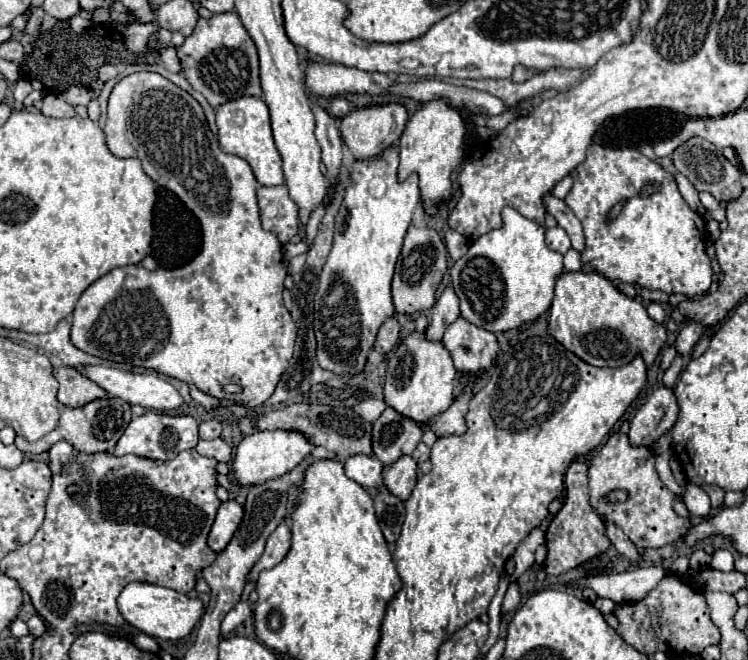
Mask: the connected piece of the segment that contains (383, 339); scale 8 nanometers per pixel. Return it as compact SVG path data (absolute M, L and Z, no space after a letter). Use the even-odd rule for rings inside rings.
M396 318L386 320L386 322L382 324L382 328L380 328L380 332L378 332L374 350L376 350L376 352L382 352L382 354L390 352L390 350L398 344L398 340L400 340L400 328L402 328L402 326L400 326L400 322L398 322Z

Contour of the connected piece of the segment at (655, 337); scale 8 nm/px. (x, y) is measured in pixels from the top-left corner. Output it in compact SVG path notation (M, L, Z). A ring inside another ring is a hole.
M562 272L556 278L554 302L548 318L550 334L578 358L594 366L620 366L632 362L636 352L652 366L662 344L666 342L666 328L656 324L646 308L616 288L610 278L596 272Z

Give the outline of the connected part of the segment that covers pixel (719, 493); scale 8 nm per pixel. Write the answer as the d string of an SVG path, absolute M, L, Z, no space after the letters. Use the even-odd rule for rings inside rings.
M706 484L706 486L702 486L704 490L706 490L706 494L710 496L710 500L712 500L712 510L720 510L722 506L724 506L724 490L720 488L720 486L712 486L712 484Z

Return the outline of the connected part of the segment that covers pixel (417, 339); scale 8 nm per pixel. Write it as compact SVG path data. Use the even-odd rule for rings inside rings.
M420 314L416 318L416 334L404 338L390 354L384 382L384 402L398 414L404 414L404 418L412 418L414 422L432 422L438 414L448 410L454 400L452 394L458 376L448 350L438 342L426 340L426 326L428 318Z

